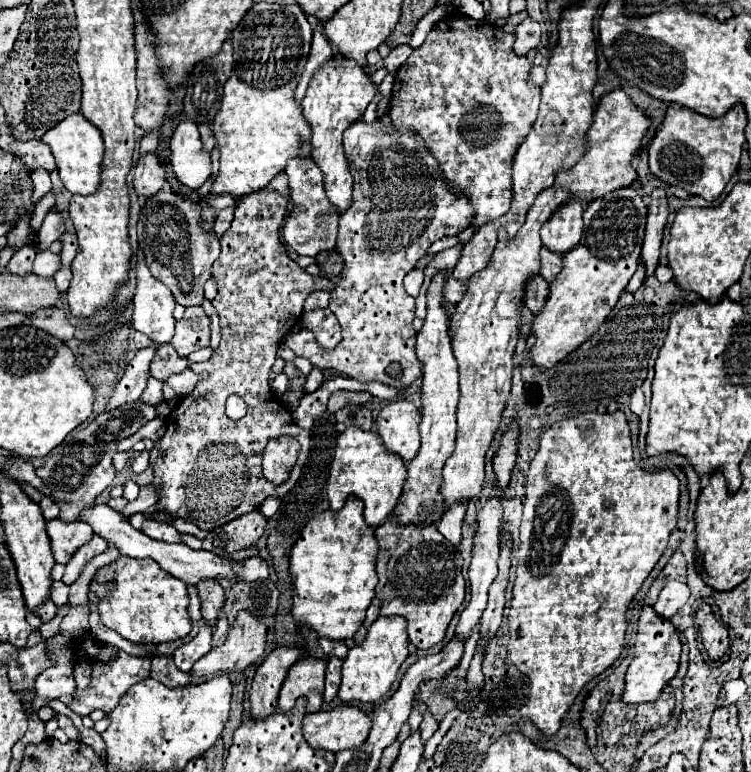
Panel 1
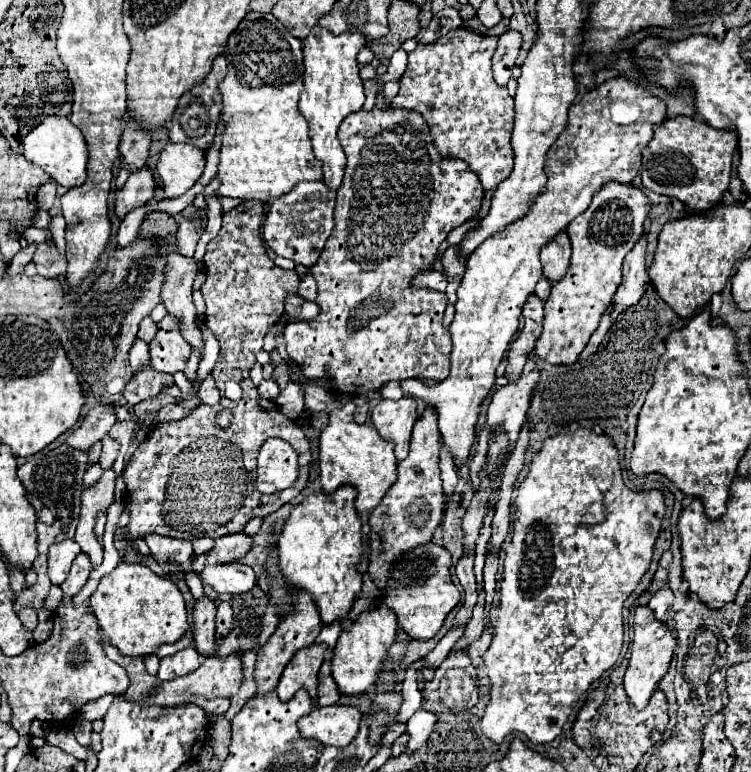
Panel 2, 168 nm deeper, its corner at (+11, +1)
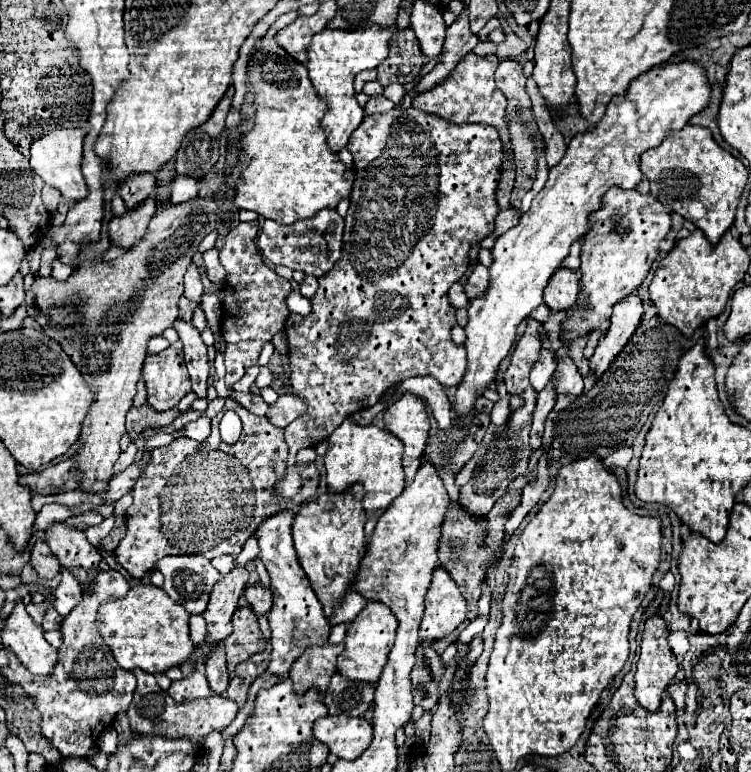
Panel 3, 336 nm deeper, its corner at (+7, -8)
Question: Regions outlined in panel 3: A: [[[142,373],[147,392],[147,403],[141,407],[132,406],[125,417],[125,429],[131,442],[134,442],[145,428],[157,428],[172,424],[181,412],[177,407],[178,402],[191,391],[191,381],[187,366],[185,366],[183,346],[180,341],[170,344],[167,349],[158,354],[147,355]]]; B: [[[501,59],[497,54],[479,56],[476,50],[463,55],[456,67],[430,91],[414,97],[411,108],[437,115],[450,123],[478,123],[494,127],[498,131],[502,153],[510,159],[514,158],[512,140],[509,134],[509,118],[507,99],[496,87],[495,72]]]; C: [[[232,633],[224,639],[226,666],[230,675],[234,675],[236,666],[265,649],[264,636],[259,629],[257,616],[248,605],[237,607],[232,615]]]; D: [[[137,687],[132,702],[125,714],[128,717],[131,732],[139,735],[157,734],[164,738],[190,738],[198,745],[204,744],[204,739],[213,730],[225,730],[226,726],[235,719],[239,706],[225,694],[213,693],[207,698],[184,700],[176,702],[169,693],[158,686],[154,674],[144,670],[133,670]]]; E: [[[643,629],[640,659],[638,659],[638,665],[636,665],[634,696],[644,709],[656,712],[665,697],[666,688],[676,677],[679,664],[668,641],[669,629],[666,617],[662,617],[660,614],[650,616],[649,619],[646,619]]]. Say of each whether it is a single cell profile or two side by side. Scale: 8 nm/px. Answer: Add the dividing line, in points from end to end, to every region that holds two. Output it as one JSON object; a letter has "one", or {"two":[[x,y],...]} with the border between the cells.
{"A":{"two":[[146,403],[155,410],[166,410],[176,406]]},"B":"one","C":"one","D":"one","E":"one"}

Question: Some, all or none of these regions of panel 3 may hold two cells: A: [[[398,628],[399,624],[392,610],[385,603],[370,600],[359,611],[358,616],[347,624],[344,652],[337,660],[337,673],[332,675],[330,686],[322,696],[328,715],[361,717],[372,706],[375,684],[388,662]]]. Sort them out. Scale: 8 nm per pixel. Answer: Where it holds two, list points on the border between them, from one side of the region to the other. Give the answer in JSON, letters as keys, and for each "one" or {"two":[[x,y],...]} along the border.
{"A":{"two":[[337,671],[344,678],[360,682],[372,682],[374,684]]}}

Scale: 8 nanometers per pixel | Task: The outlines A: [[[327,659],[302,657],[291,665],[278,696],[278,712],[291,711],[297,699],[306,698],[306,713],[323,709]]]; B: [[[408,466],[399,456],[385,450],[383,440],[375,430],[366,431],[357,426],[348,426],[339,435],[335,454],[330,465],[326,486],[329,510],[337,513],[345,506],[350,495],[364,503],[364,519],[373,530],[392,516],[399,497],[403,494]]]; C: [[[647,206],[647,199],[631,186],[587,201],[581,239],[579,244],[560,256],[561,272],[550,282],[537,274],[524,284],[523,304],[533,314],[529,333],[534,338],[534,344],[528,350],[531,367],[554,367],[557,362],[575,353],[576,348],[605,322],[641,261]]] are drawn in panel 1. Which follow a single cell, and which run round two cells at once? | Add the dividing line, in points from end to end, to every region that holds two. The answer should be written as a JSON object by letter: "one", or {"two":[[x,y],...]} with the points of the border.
{"A":"one","B":"one","C":{"two":[[548,282],[547,293],[542,306],[533,314]]}}

